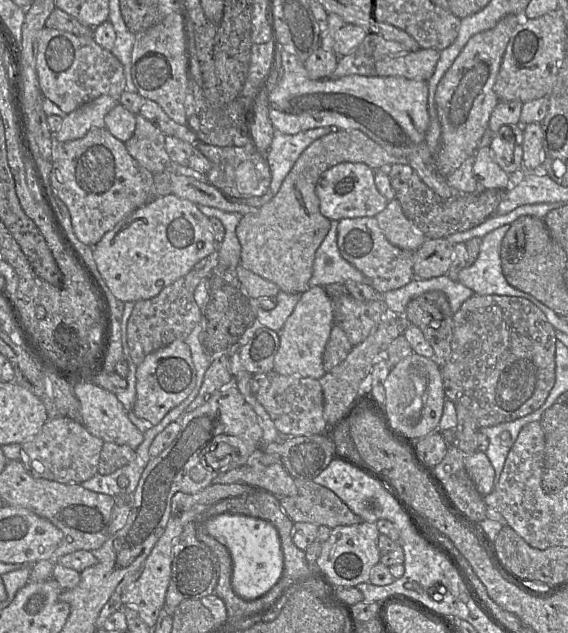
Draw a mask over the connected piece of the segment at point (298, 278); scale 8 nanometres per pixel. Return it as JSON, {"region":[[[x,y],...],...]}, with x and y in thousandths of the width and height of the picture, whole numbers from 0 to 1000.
{"region":[[[614,204],[590,207],[560,218],[526,246],[511,272],[498,284],[488,306],[451,335],[426,341],[415,360],[424,387],[424,419],[452,434],[484,447],[505,463],[533,463],[546,455],[555,401],[581,363],[583,348],[563,335],[563,319],[556,306],[556,292],[563,278],[577,267],[602,256],[643,258],[658,269],[680,267],[694,259],[718,259],[715,250],[699,250],[680,240],[667,227],[634,205]]]}

